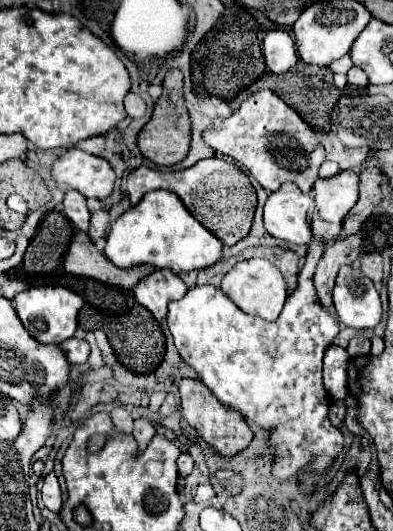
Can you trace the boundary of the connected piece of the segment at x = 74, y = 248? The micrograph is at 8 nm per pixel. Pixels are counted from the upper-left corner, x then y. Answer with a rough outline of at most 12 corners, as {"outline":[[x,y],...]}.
{"outline":[[75,233],[63,267],[113,287],[133,289],[155,271],[115,267],[89,235]]}

